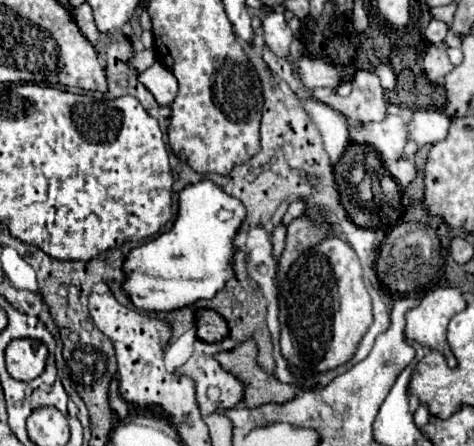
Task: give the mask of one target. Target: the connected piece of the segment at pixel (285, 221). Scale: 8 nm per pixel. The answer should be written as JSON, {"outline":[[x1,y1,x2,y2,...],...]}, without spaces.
{"outline":[[294,201,294,203,290,203,286,215,282,217,282,225,284,225,284,227,290,225,290,223,292,223,296,217,300,217,302,213,304,213,304,203,302,203,302,201]]}

